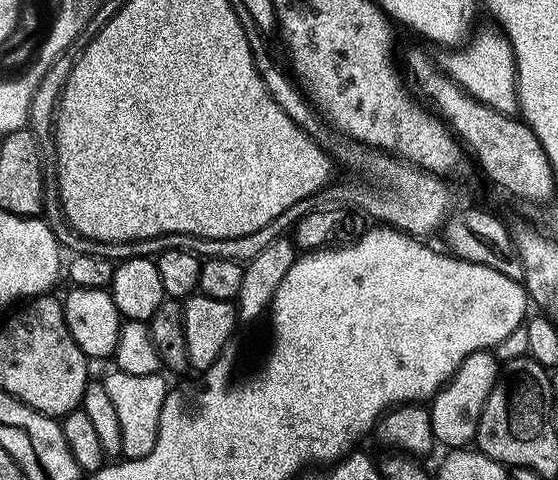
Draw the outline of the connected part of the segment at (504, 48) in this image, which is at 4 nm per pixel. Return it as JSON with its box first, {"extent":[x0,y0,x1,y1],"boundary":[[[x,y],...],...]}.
{"extent":[442,29,519,113],"boundary":[[[492,29],[477,30],[464,46],[447,52],[450,54],[442,60],[442,65],[445,73],[472,97],[498,111],[512,113],[519,108],[516,95],[516,57],[503,32]]]}

